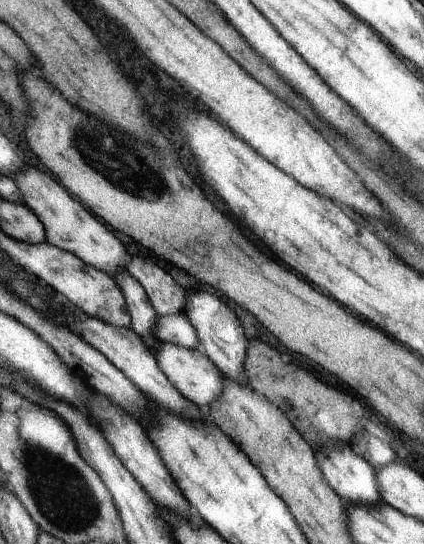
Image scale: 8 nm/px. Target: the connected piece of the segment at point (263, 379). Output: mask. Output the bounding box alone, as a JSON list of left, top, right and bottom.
[243,339,364,449]

